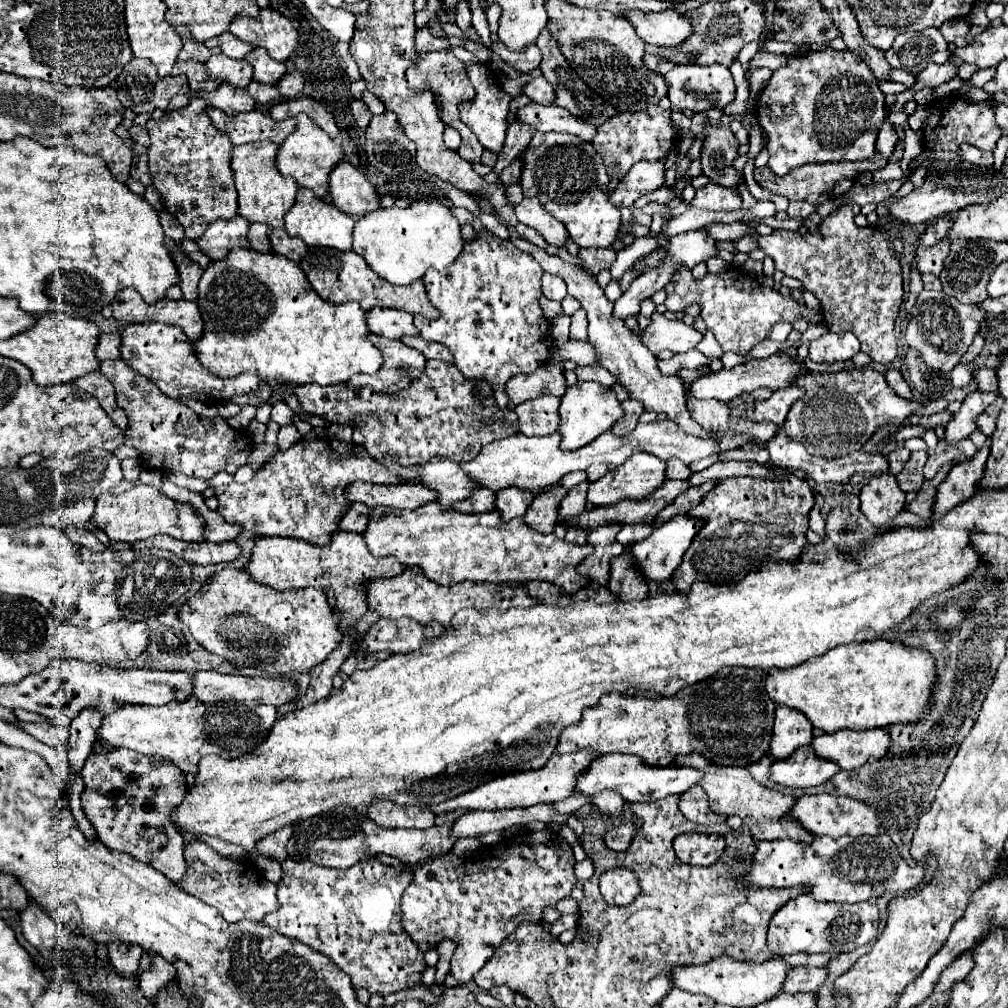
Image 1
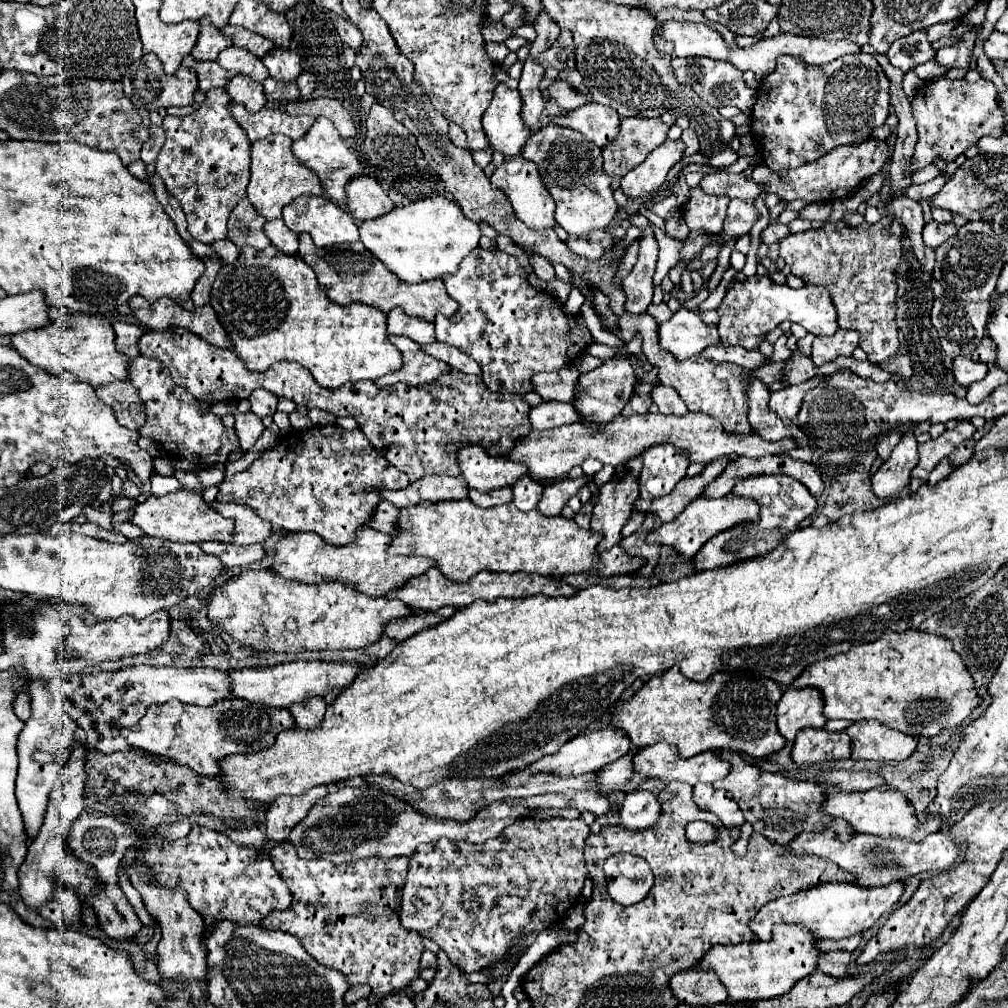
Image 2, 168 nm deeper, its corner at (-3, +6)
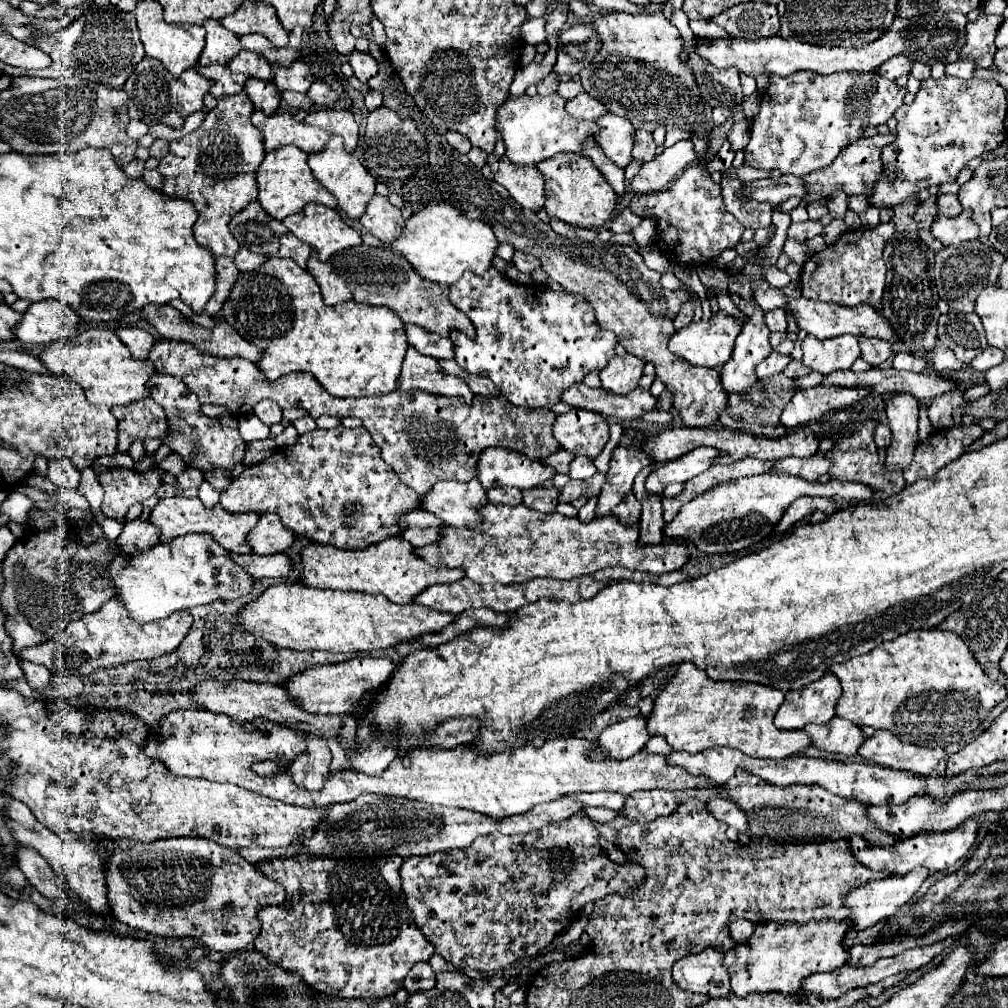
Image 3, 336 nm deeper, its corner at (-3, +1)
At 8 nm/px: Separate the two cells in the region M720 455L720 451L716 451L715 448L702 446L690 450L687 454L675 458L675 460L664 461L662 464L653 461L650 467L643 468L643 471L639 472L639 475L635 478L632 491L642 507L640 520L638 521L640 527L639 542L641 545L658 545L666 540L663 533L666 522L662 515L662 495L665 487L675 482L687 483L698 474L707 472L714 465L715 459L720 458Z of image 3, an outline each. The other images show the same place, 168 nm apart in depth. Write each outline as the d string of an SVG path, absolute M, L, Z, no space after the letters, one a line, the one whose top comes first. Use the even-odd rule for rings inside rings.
M698 447L675 458L675 460L666 461L654 472L649 474L646 479L646 489L652 492L652 495L663 495L663 490L671 483L687 483L698 474L707 472L713 465L715 459L720 458L720 451L711 447Z
M666 461L650 464L650 467L643 468L639 475L635 478L632 491L641 504L640 520L638 521L640 527L641 545L658 545L665 542L666 538L663 533L666 524L662 512L662 495L652 495L646 489L646 479L655 469L665 465Z

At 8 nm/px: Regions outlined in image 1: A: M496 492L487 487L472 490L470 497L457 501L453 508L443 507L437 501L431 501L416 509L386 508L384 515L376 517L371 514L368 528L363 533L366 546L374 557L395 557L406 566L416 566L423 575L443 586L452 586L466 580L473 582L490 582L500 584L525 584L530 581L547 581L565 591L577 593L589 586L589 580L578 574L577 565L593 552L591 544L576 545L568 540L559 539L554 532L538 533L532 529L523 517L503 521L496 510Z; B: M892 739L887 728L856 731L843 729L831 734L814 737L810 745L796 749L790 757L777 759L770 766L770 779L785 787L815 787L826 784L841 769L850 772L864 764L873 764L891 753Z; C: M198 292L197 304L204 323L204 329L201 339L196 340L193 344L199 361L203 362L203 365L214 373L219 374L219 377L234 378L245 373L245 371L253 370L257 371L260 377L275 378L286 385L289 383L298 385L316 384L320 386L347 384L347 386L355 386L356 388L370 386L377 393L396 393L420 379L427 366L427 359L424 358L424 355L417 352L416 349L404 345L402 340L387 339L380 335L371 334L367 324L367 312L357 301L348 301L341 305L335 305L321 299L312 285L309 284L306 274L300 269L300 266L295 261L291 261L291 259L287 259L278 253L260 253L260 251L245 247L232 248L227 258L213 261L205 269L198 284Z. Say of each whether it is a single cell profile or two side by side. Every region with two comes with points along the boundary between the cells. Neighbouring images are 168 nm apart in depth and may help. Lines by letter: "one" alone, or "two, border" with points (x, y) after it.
A: two, border (452, 508), (464, 513), (482, 513), (495, 510)
B: two, border (811, 743), (812, 748), (818, 755), (831, 759), (840, 769)
C: two, border (370, 333), (367, 338), (380, 351), (383, 362), (375, 372), (353, 375), (347, 383)

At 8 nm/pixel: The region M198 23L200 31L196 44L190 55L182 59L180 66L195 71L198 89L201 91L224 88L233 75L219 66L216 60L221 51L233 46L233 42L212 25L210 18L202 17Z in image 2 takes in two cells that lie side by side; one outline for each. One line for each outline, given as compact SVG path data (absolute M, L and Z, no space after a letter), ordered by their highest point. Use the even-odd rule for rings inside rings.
M202 17L198 23L199 36L190 55L198 61L216 61L219 53L225 48L232 47L233 42L212 25L210 18Z
M187 55L182 59L180 66L191 68L195 71L198 78L198 89L206 92L214 88L224 88L227 82L232 78L229 71L219 66L216 61L198 61L193 59L191 55Z

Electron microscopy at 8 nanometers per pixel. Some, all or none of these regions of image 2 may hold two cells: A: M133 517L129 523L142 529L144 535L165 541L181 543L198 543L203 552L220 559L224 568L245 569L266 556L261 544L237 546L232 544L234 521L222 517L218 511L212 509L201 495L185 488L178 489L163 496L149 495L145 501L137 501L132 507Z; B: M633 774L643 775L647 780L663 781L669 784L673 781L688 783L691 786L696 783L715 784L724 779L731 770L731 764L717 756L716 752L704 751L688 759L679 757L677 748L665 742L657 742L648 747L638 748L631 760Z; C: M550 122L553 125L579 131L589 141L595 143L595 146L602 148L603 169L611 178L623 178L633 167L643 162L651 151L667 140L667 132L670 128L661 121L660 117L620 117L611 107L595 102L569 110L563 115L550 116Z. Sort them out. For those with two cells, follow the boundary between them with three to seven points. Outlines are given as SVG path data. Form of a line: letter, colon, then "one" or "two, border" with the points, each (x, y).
A: two, border (199, 544), (205, 540), (222, 541), (231, 544)
B: one
C: two, border (620, 117), (618, 132), (605, 146), (601, 147)

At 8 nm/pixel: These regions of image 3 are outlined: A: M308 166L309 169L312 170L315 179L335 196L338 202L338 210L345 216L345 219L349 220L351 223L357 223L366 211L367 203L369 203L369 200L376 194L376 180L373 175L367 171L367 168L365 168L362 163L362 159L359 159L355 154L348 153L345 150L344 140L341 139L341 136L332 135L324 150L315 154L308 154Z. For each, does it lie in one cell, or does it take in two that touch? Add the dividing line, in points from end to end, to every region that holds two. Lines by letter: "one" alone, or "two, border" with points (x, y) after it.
A: one

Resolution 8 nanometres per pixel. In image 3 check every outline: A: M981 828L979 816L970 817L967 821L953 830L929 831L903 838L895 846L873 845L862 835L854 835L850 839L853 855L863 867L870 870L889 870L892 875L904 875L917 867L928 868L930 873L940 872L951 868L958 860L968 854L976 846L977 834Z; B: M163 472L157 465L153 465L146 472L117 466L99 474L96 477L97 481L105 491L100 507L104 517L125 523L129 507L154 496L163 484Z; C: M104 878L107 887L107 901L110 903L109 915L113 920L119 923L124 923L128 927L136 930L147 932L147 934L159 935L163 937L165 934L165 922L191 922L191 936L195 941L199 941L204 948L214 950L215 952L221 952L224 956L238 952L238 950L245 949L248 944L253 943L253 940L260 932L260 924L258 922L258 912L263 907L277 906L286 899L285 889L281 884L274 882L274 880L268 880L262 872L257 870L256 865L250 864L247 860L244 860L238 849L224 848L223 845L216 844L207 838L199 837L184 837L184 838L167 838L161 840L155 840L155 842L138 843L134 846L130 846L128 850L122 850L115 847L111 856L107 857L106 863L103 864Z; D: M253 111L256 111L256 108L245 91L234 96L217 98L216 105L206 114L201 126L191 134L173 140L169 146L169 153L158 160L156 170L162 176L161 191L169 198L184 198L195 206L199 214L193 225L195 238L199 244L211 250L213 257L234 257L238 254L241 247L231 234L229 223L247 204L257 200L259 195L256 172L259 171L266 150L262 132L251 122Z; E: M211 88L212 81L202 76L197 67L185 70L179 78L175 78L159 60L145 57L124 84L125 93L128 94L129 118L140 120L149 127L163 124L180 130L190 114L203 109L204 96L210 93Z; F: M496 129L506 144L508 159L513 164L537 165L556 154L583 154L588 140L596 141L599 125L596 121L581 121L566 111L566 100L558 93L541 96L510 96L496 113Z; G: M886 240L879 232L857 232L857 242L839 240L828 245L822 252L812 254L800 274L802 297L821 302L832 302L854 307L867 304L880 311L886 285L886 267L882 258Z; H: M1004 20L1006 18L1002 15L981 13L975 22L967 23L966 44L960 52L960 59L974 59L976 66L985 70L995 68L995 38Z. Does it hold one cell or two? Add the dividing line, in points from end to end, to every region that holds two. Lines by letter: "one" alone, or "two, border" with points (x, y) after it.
A: one
B: one
C: one
D: one
E: one
F: one
G: one
H: one

